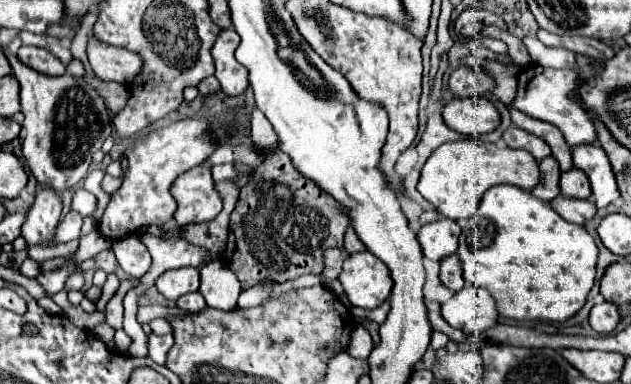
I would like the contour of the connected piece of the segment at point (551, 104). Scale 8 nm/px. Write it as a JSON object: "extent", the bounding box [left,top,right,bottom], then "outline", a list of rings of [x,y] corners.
{"extent":[512,64,596,148],"outline":[[[530,64],[528,68],[522,68],[522,72],[518,74],[518,94],[512,106],[532,118],[556,124],[572,148],[580,144],[590,144],[592,140],[596,140],[594,124],[590,116],[568,98],[569,91],[576,88],[577,78],[578,72],[575,70],[542,68],[542,66]]]}

